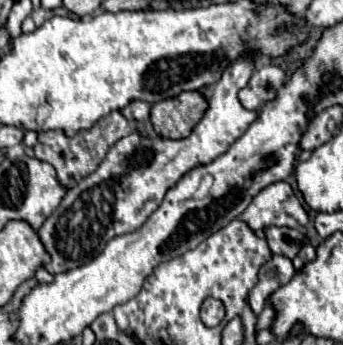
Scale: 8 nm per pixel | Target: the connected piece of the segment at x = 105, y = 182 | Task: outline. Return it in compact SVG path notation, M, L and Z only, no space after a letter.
M244 58L236 60L224 70L222 78L214 84L212 96L208 98L210 106L204 118L196 124L188 138L172 140L158 134L144 136L140 132L132 132L112 144L96 172L70 188L60 206L38 230L38 236L52 258L48 264L44 264L44 268L50 274L60 274L88 264L104 250L108 240L140 228L146 218L160 206L166 190L172 188L182 174L224 154L228 146L240 138L256 120L256 112L246 110L238 102L238 90L248 84L254 64L254 60Z

